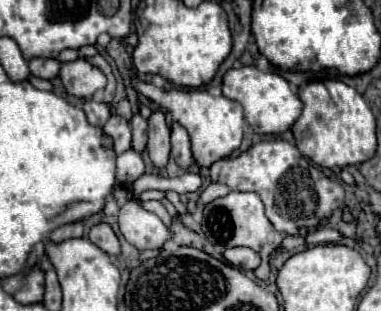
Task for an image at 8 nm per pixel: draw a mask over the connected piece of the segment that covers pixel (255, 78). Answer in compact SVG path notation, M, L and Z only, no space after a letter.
M255 66L227 70L227 74L223 76L223 96L243 106L245 120L259 134L281 134L289 130L303 110L303 102L297 94L291 92L289 82L283 76L273 72L261 72Z

